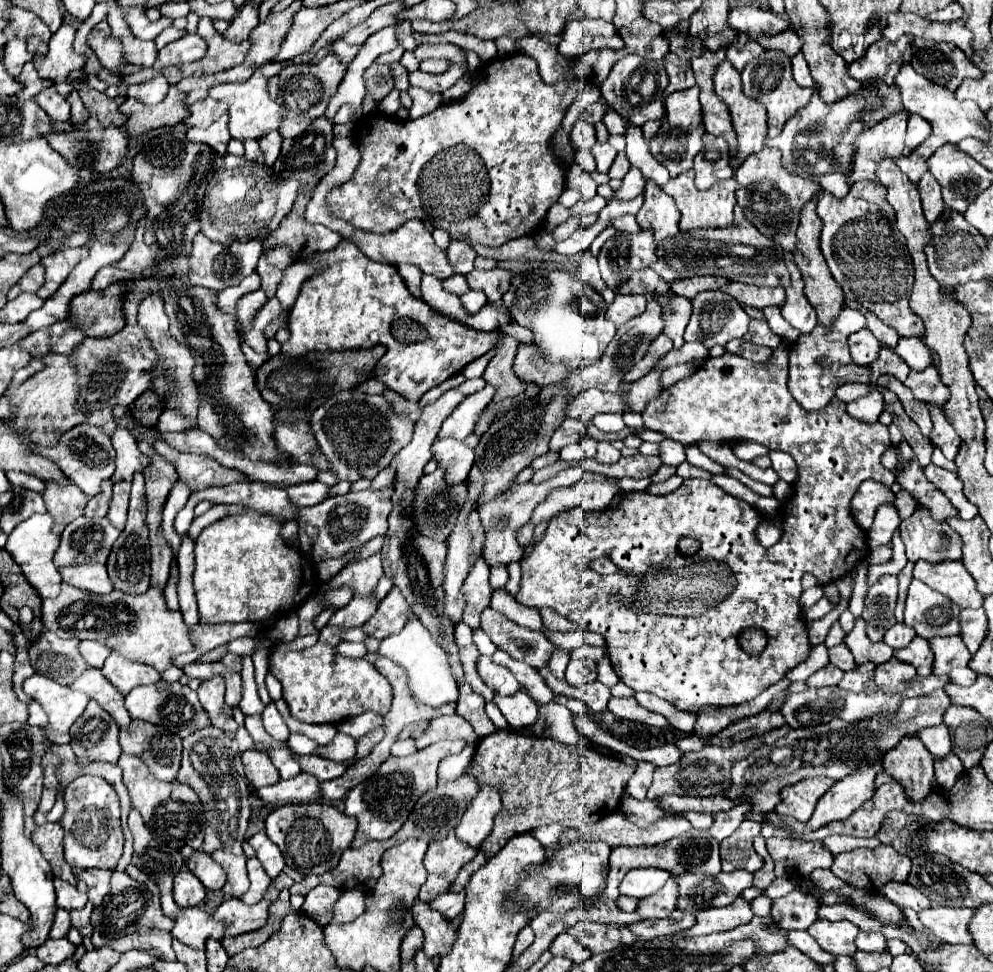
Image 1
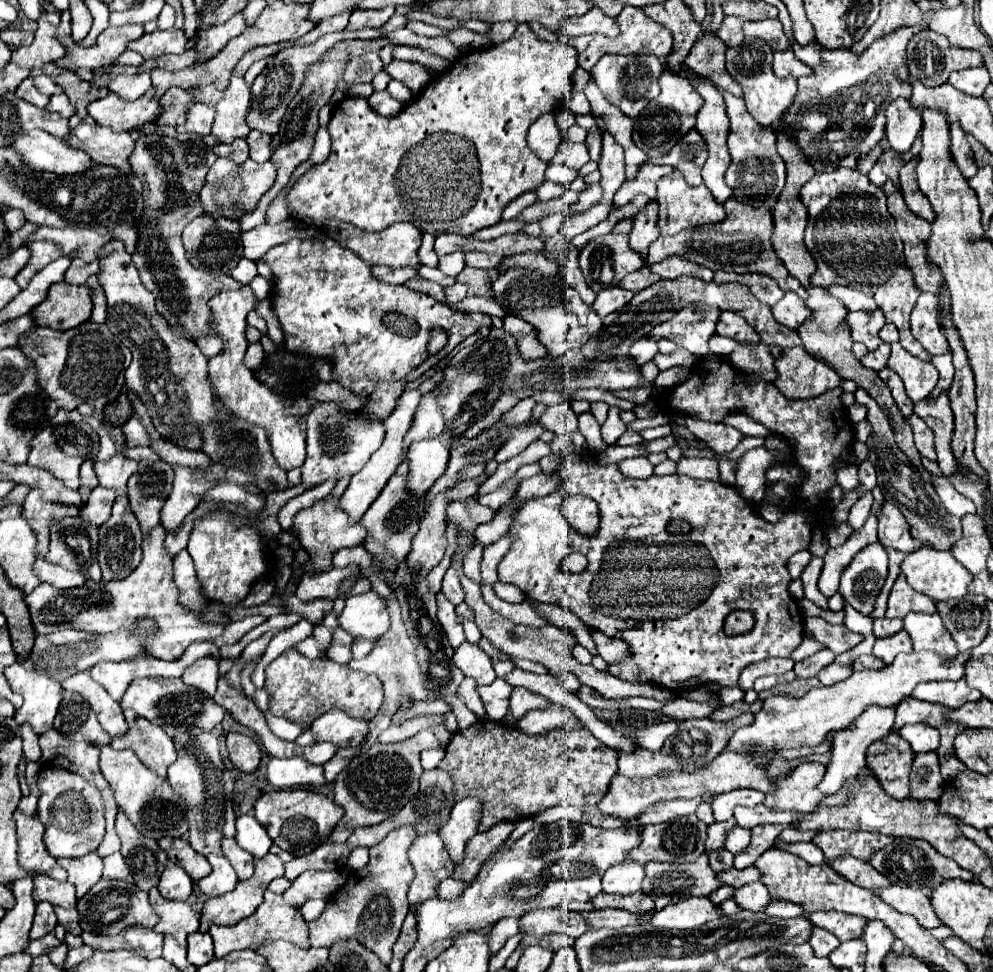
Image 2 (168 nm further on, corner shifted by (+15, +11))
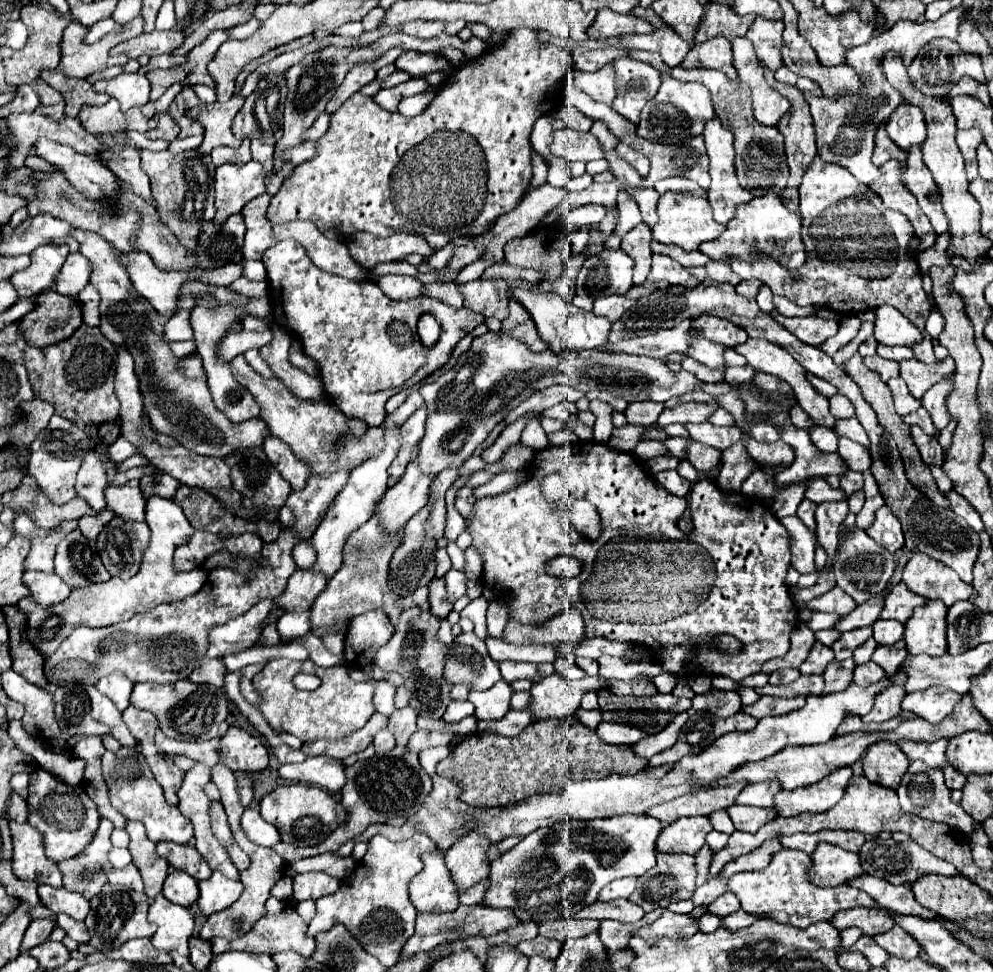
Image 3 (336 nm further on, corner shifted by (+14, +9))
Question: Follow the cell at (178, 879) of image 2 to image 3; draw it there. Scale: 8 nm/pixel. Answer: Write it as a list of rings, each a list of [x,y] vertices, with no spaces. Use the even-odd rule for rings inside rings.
[[[171,871],[165,879],[163,895],[177,905],[189,907],[199,899],[199,887],[191,875],[185,875],[185,871]]]

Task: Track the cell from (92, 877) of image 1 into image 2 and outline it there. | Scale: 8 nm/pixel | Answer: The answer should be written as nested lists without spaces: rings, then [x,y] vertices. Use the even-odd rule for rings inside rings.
[[[88,853],[78,859],[58,859],[58,863],[68,871],[68,881],[76,887],[78,899],[102,877],[102,859],[96,853]]]

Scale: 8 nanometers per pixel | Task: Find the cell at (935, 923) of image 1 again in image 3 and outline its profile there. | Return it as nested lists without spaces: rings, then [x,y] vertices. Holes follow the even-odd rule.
[[[863,873],[861,877],[853,877],[847,881],[847,885],[859,889],[859,891],[865,891],[877,905],[885,907],[885,909],[891,909],[895,913],[901,913],[901,915],[917,915],[917,917],[923,917],[923,919],[933,919],[935,913],[921,907],[911,889],[907,885],[893,885],[889,883],[887,879],[879,879],[879,877],[873,877],[873,875],[867,875]]]

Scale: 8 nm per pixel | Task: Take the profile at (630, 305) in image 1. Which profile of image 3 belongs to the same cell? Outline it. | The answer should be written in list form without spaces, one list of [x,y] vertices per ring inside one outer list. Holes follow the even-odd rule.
[[[597,297],[593,313],[601,315],[601,317],[607,317],[611,323],[615,323],[615,321],[621,319],[621,315],[631,305],[633,305],[633,301],[627,299],[627,297]]]

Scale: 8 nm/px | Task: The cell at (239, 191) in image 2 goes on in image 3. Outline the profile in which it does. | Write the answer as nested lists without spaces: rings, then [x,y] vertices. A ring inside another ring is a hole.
[[[257,161],[245,165],[225,163],[215,173],[215,219],[217,225],[225,223],[229,215],[241,213],[241,209],[265,193],[265,173]]]

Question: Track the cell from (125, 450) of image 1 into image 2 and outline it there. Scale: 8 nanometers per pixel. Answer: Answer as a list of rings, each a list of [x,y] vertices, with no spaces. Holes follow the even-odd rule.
[[[116,453],[108,461],[96,461],[94,471],[100,479],[100,485],[114,489],[116,493],[126,493],[126,481],[136,471],[138,461],[128,459],[124,453]]]

